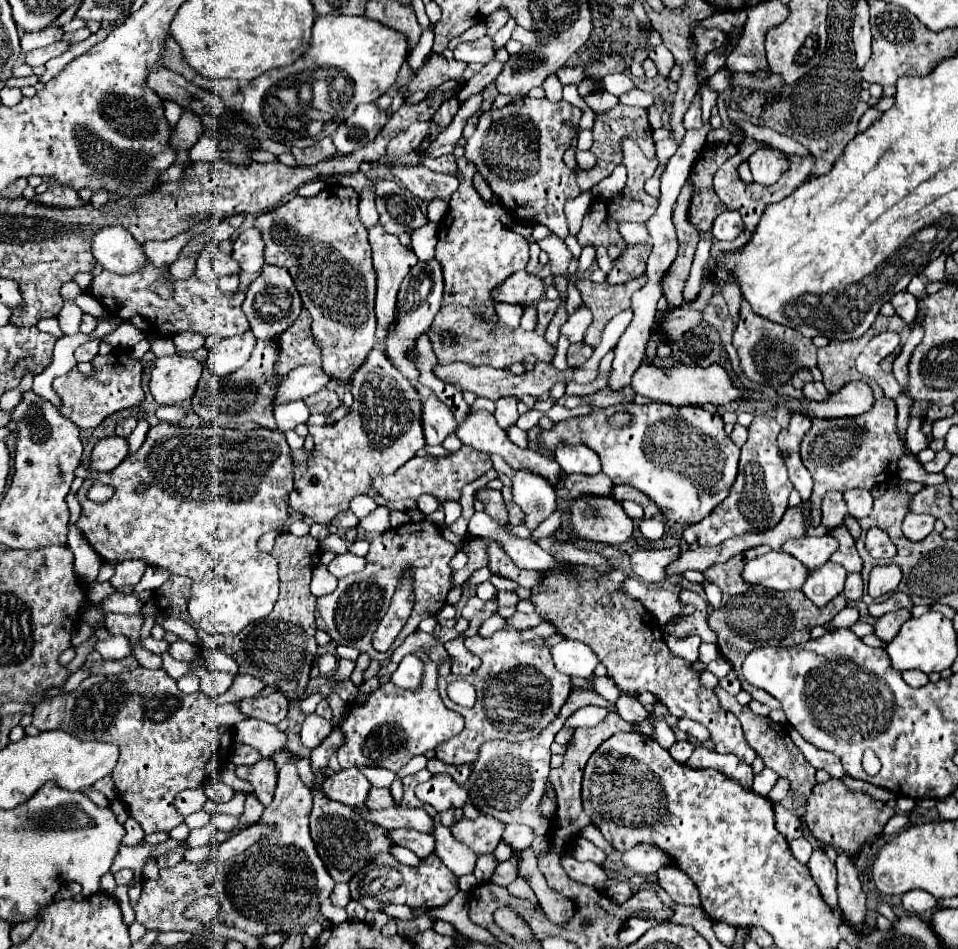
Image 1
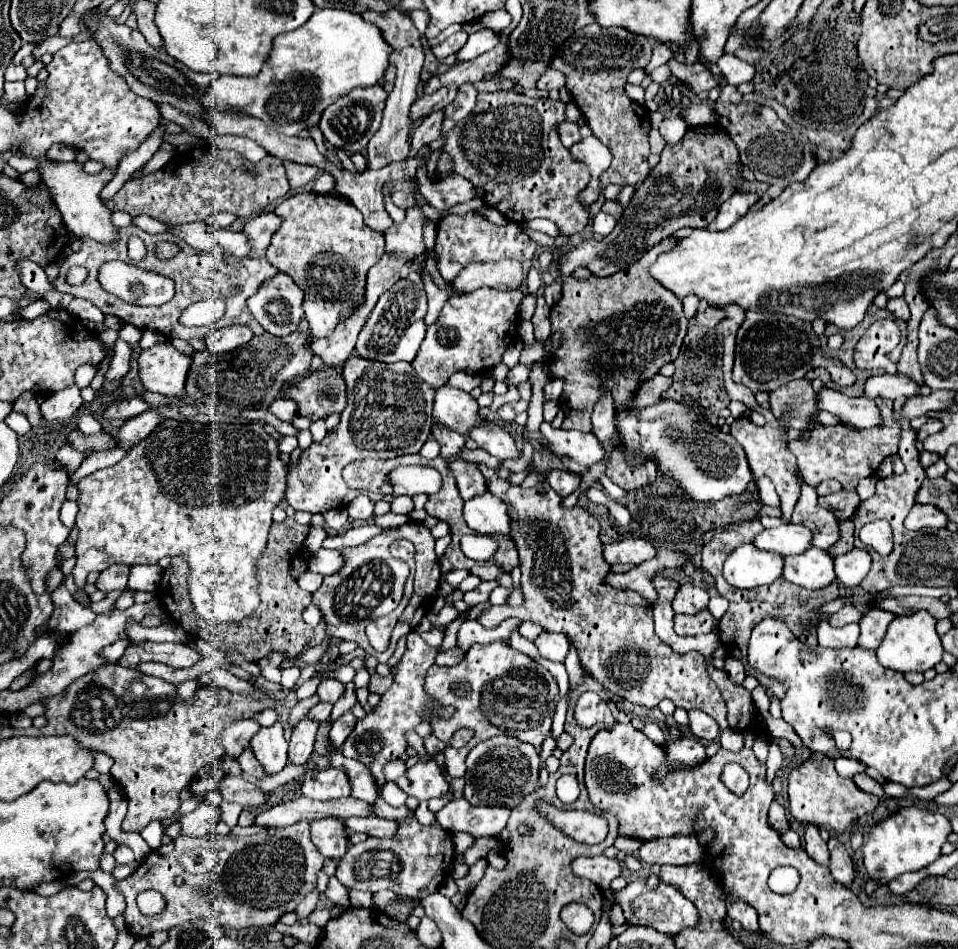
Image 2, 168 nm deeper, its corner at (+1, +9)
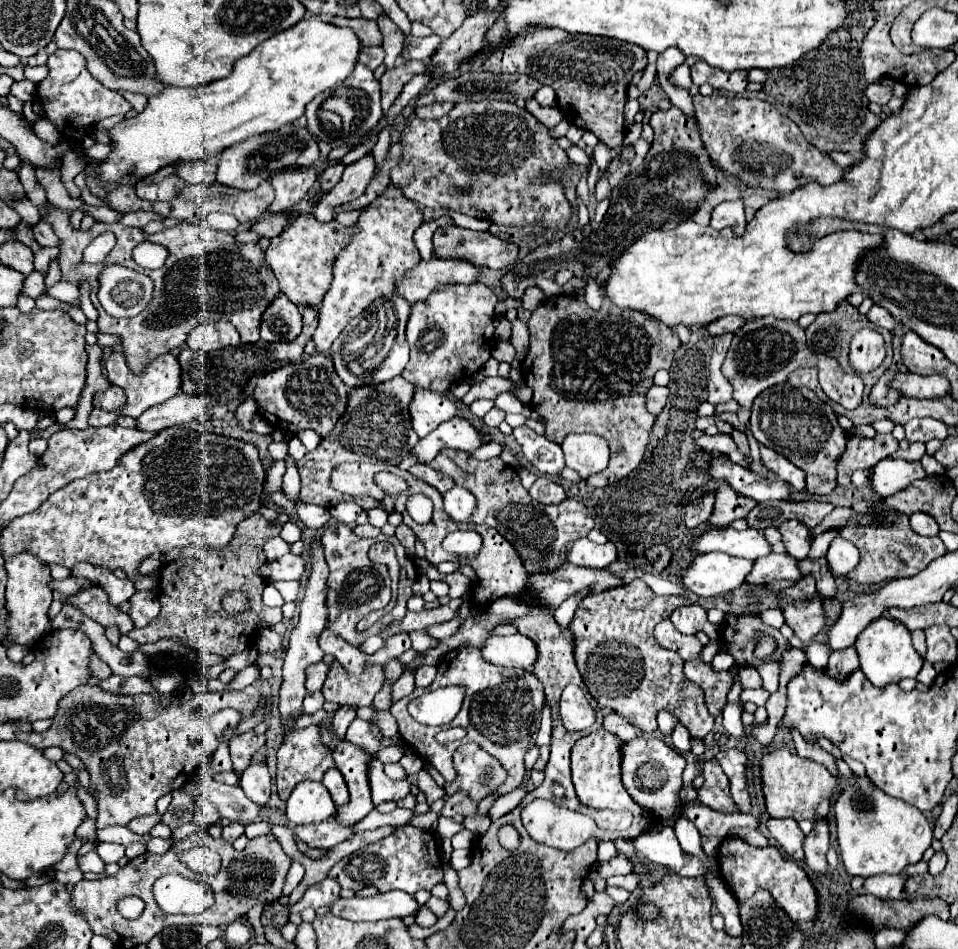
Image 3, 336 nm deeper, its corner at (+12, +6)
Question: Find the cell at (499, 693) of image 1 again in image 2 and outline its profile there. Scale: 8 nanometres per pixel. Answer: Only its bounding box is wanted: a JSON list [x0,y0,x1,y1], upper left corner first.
[426,639,560,778]

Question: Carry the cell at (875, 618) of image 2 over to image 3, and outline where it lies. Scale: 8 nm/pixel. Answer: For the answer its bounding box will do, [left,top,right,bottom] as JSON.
[825,646,859,680]

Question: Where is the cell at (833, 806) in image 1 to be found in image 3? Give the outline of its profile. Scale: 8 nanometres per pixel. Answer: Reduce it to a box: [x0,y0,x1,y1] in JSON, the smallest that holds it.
[759,748,837,820]

